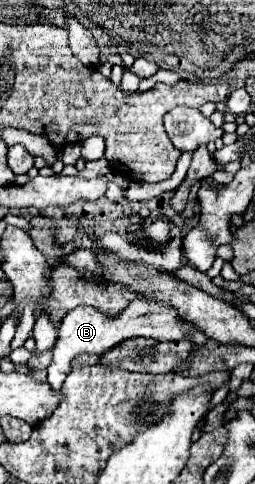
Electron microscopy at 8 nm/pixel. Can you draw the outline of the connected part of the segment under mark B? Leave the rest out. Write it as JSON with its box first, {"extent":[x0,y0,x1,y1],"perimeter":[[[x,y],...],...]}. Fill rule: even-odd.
{"extent":[48,297,195,391],"perimeter":[[[139,297],[131,299],[131,305],[117,317],[105,317],[93,307],[77,307],[67,313],[59,327],[59,339],[53,349],[53,361],[49,365],[48,383],[51,383],[53,391],[59,391],[65,377],[71,373],[71,359],[79,353],[103,353],[115,347],[115,343],[121,343],[123,339],[131,337],[151,337],[159,341],[179,341],[189,339],[189,329],[195,329],[193,325],[181,321],[173,307],[167,307],[163,303],[147,303]]]}

